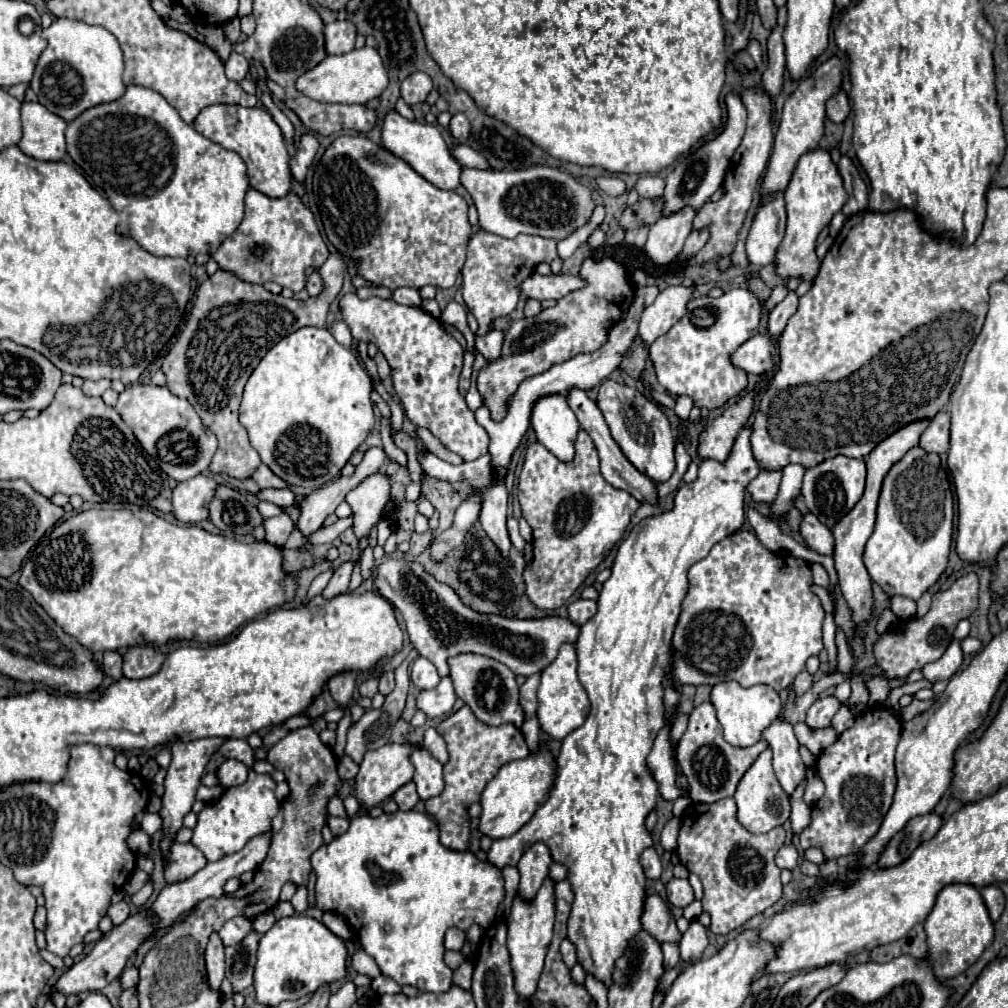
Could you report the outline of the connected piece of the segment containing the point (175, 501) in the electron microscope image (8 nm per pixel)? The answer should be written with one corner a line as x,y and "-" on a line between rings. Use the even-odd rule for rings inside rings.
196,475
172,489
172,513
182,523
200,523
208,517
208,503
214,497
216,481
208,475

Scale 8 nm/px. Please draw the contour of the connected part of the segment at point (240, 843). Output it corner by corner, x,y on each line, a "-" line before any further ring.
254,771
248,773
248,781
236,787
228,787
226,793
216,801
206,805
198,813
198,825
194,827
192,843
204,853
208,861
218,861
226,855
240,851
248,839
270,831
270,823
274,815
280,811
280,803
274,795
274,779
270,775
258,775

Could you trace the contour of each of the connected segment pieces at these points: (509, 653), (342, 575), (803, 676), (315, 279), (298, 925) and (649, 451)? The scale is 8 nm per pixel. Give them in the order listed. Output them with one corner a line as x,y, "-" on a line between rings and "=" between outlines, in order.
386,557
378,567
376,587
382,597
390,599
406,619
408,635
414,649
430,659
440,677
448,675
446,659
458,653
478,653
494,657
496,661
510,667
516,675
530,677
548,667
564,643
574,643
580,635
580,627
566,617
544,617
544,619
508,619
496,615
480,615
468,609
448,585
440,585
430,577
422,565
408,563
404,559
=
342,563
342,565
340,565
340,569
332,575
330,583
328,583
326,589
322,591
322,597
324,597
326,601
332,599
332,597
336,597
336,595
346,593
346,589
348,589
348,585
350,585
352,569
354,569
354,563
=
802,671
798,677
796,677
796,681
794,681
794,693
796,693
796,697
802,697
810,687
812,687
812,675
808,673
808,671
=
314,271
314,273
308,277
308,281
306,281
306,291
308,291
308,295
310,295
310,297
316,297
322,289
324,289
322,279
320,279
318,271
=
292,915
276,921
276,925
260,937
254,991
256,1001
266,1007
276,1007
282,1001
296,1001
306,993
314,993
322,983
332,983
346,977
348,951
340,937
336,937
324,923
308,915
=
608,379
600,385
598,407
610,427
614,441
620,445
626,459
654,483
668,481
676,469
674,459
676,439
672,435
666,415
658,409
658,405
652,399
644,397
640,391
626,385
618,385
616,381

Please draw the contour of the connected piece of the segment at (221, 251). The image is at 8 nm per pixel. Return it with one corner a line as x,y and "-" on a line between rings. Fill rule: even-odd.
256,189
246,193
246,215
238,229
210,253
222,271
236,275
240,281
258,285
274,281
282,287
290,287
290,265
322,265
328,255
314,215
294,193
272,199

